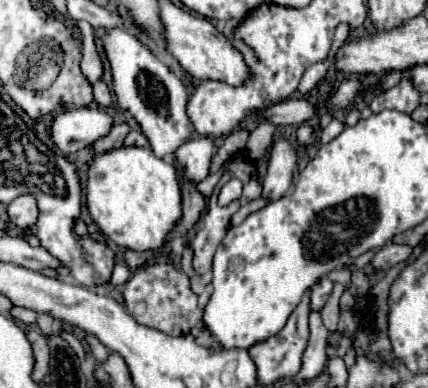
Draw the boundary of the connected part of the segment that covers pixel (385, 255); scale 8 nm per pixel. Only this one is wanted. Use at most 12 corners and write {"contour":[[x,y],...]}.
{"contour":[[390,243],[374,255],[376,271],[406,261],[412,247]]}

